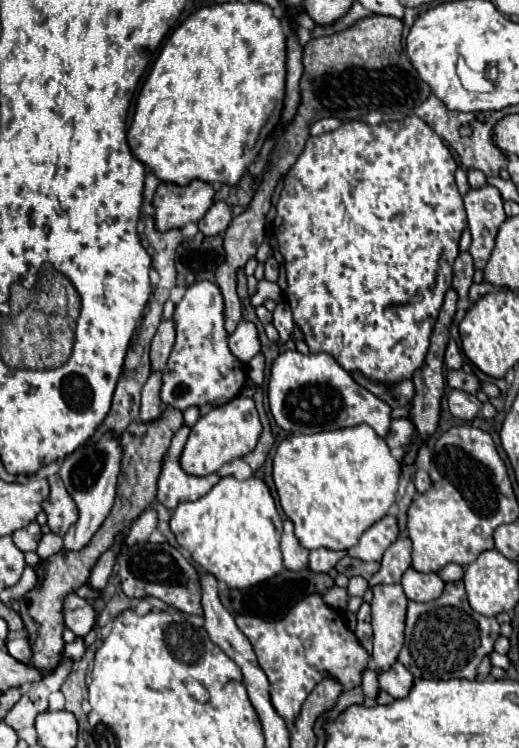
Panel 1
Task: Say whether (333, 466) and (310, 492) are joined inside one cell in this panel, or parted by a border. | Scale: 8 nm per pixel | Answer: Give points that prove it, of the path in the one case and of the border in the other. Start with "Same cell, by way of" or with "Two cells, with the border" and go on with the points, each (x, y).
Same cell, by way of (319, 478)

